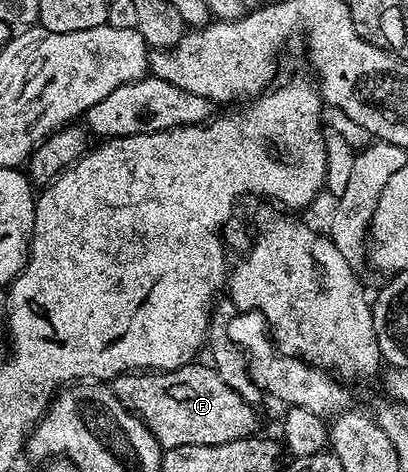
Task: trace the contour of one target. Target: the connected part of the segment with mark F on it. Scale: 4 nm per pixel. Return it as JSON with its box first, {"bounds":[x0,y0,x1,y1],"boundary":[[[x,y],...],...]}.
{"bounds":[112,363,258,450],"boundary":[[[191,363],[182,365],[179,369],[165,371],[131,371],[121,377],[113,378],[112,388],[116,399],[125,409],[130,410],[154,432],[154,438],[163,450],[189,445],[219,445],[235,441],[241,437],[249,437],[255,432],[258,417],[255,406],[249,405],[236,391],[228,387],[217,371],[209,364]]]}

